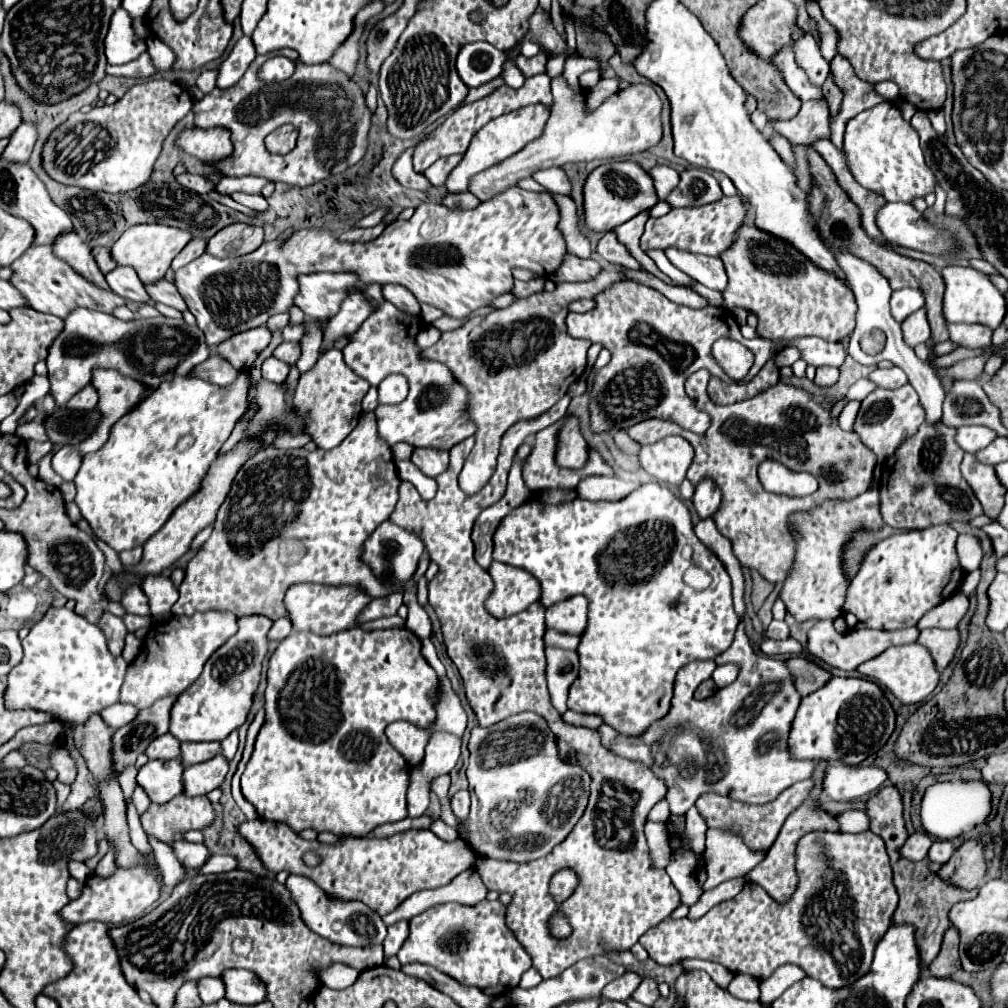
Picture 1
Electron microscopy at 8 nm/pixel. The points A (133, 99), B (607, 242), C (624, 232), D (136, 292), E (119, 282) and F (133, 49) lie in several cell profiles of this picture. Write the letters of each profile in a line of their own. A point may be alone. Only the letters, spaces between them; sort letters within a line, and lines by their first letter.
A
B
C
D E
F

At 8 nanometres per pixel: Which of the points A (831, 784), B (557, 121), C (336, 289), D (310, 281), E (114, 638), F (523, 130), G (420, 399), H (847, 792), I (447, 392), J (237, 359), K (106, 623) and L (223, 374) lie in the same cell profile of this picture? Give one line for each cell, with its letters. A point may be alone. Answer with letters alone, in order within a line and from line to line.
A H
B
C D
E K
F
G I
J
L

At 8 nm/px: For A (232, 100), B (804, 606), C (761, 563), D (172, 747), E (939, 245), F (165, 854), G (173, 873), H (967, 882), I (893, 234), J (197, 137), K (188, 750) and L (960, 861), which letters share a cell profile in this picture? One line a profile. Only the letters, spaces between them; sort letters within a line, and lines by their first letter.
A
B
C
D
E I
F G
H L
J
K

